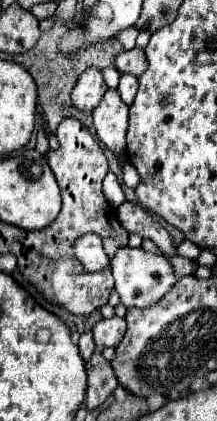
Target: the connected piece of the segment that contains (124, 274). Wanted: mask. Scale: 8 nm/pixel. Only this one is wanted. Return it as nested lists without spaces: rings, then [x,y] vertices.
[[[124,247],[116,251],[116,255],[110,259],[110,269],[114,275],[114,289],[120,295],[120,303],[128,309],[130,307],[140,307],[140,309],[152,307],[170,291],[172,285],[176,285],[172,263],[164,255],[144,251],[142,247],[140,249]]]

